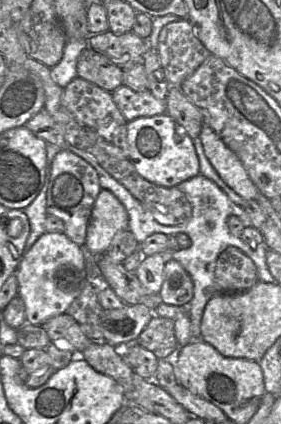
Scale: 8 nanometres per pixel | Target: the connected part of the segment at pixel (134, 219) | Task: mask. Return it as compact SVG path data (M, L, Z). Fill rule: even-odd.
M67 143L62 149L78 155L96 170L101 189L111 191L126 208L129 218L128 229L139 244L154 233L164 233L168 236L183 233L180 225L166 226L158 223L153 215L121 183L100 166L93 155Z

